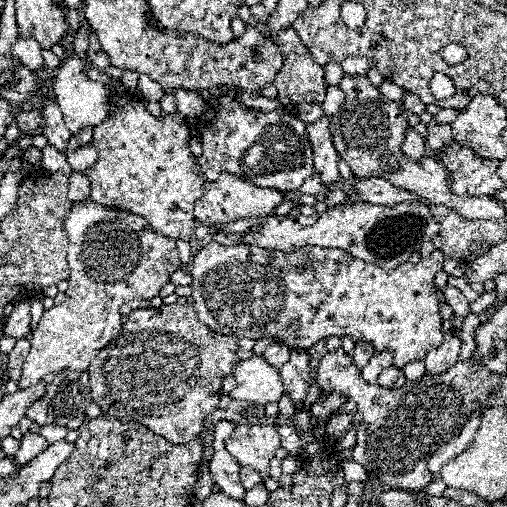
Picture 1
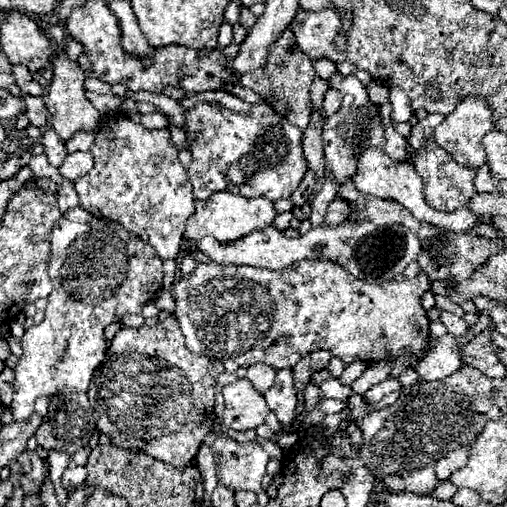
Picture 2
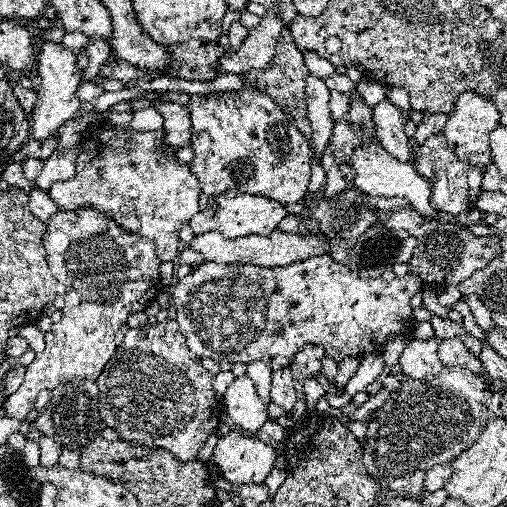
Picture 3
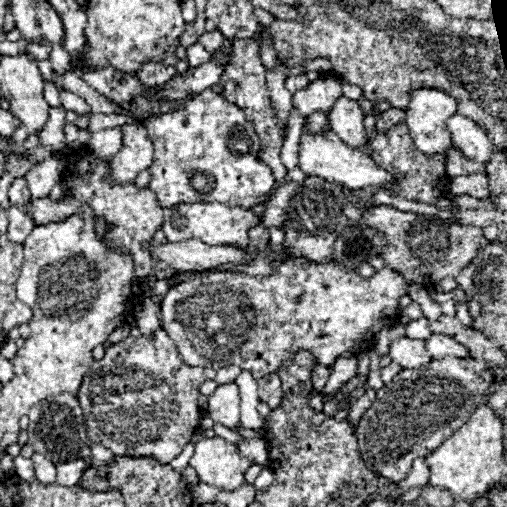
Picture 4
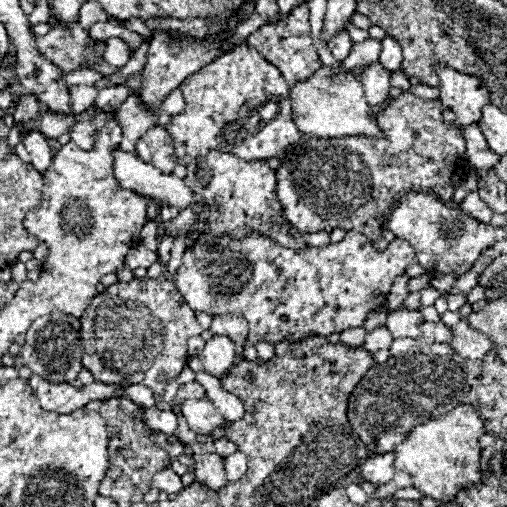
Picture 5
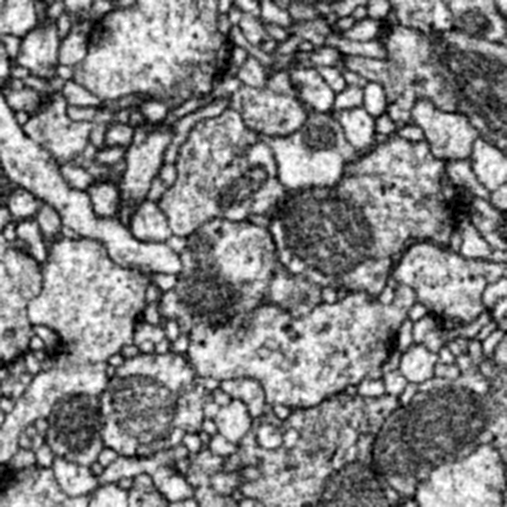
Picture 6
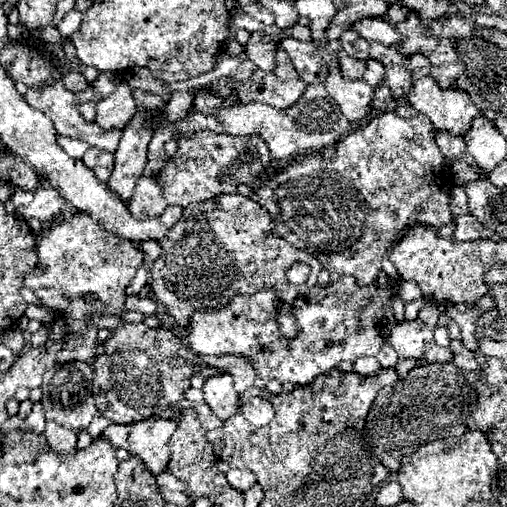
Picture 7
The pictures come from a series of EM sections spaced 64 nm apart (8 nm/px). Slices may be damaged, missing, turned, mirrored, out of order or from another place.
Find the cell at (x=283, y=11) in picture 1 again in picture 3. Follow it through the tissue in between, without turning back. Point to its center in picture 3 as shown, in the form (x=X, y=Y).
(x=261, y=48)

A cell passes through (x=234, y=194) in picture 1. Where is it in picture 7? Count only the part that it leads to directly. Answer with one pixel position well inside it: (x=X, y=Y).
(x=221, y=249)

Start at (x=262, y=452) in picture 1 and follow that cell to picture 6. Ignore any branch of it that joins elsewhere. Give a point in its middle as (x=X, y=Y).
(x=225, y=484)

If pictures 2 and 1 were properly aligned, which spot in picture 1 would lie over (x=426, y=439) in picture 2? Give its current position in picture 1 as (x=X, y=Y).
(x=423, y=434)

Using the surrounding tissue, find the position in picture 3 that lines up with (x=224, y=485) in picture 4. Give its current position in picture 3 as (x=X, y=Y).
(x=243, y=480)

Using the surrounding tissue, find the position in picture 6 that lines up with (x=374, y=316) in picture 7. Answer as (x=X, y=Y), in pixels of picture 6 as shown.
(x=382, y=339)

